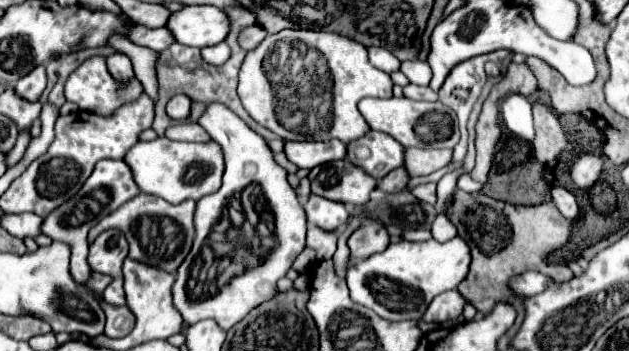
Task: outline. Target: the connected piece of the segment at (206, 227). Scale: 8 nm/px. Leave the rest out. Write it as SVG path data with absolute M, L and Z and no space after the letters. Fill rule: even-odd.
M209 103L203 111L203 115L197 121L209 135L213 141L217 141L223 149L225 155L225 173L223 173L223 183L219 187L219 191L209 193L205 197L201 197L197 201L197 209L195 209L195 241L193 247L189 251L189 255L185 257L185 261L181 263L181 267L177 269L177 279L173 283L173 305L175 309L181 313L183 317L183 325L195 325L201 319L213 319L223 331L229 331L235 323L239 323L253 307L257 307L257 303L263 303L265 299L271 299L277 291L277 281L281 277L285 277L285 273L291 269L293 259L305 249L305 231L307 231L307 219L305 219L305 211L297 201L297 195L293 191L293 187L287 183L287 171L283 167L279 167L273 159L271 149L267 147L265 139L261 135L257 135L253 129L247 127L247 123L235 115L229 107L225 107L223 103ZM257 183L265 195L265 201L269 205L269 209L273 211L275 217L275 247L273 251L265 257L265 261L259 267L253 267L251 271L245 271L237 277L233 277L227 285L223 285L213 297L211 291L199 291L199 283L197 283L197 259L201 253L201 247L205 243L205 239L209 237L209 233L213 231L213 219L215 225L221 219L223 209L227 207L227 195L233 195L235 191L243 191L247 185Z

